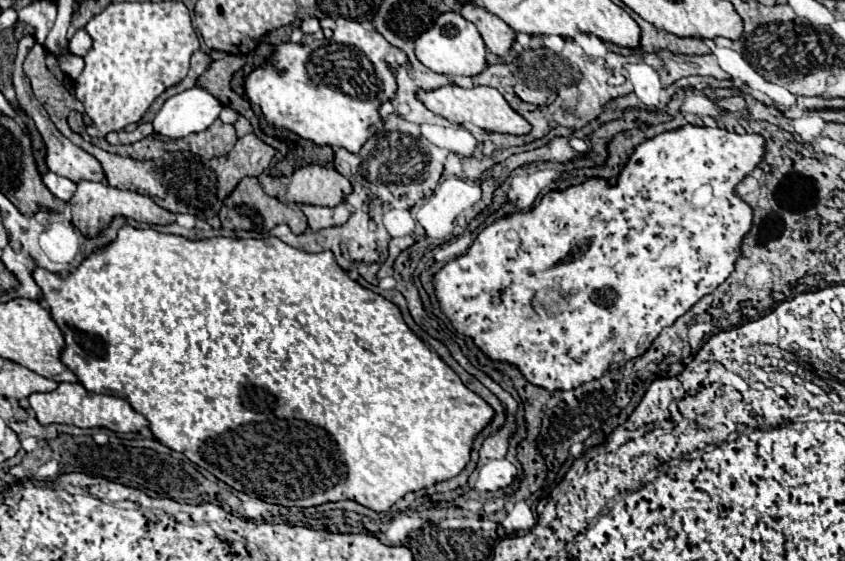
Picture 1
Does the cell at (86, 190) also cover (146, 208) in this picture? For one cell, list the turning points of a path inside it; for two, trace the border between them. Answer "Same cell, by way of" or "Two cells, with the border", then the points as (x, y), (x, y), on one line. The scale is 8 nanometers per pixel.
Same cell, by way of (116, 204)

